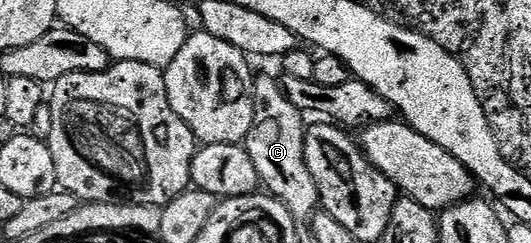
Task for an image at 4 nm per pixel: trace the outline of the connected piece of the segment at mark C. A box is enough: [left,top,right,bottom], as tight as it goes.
[245,83,320,223]

